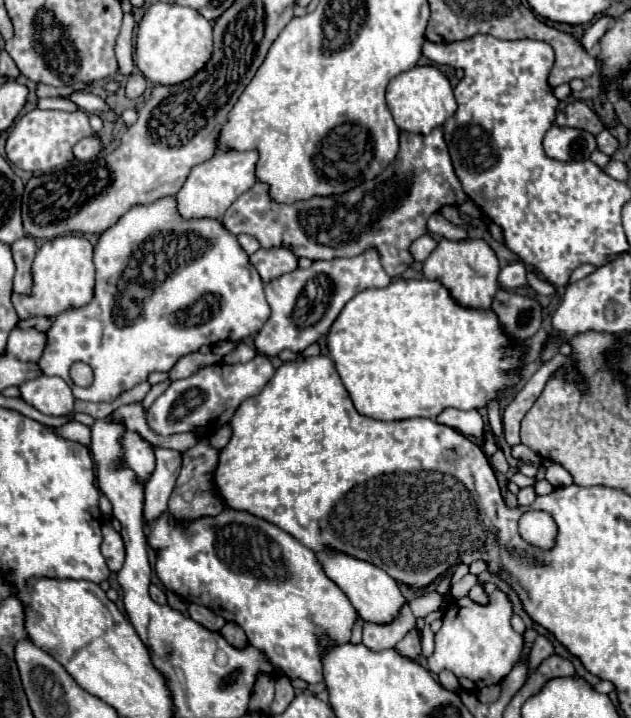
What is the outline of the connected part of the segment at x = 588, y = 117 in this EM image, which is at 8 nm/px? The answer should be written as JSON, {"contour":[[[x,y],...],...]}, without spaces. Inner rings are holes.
{"contour":[[[581,100],[567,102],[565,108],[557,112],[555,118],[557,126],[571,126],[571,128],[581,128],[591,134],[599,134],[603,130],[603,122],[595,116],[595,112]]]}

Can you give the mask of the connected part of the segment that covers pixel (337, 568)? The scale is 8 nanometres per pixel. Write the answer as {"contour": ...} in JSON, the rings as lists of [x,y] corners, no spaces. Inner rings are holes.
{"contour":[[[323,548],[323,552],[315,552],[315,556],[325,576],[345,592],[345,596],[349,598],[349,602],[353,604],[353,608],[363,620],[375,622],[375,624],[387,624],[399,614],[401,606],[405,604],[405,598],[401,596],[397,582],[391,576],[387,576],[387,572],[383,572],[381,568],[375,568],[365,560],[355,560],[353,556],[347,556],[343,552],[331,552],[329,548]]]}

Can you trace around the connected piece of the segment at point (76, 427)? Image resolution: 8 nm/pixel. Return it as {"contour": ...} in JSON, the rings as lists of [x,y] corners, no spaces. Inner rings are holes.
{"contour":[[[73,420],[73,422],[57,428],[57,432],[59,432],[63,438],[73,440],[73,442],[79,442],[79,444],[83,444],[83,446],[89,446],[89,444],[91,444],[91,430],[89,430],[89,426],[81,424],[81,422],[75,422],[75,420]]]}

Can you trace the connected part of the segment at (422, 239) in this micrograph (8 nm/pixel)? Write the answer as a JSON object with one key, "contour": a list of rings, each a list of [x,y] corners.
{"contour":[[[425,234],[425,236],[419,236],[419,240],[415,240],[411,244],[409,252],[411,252],[411,256],[413,256],[415,262],[423,262],[431,254],[431,250],[435,246],[437,246],[437,240],[433,240],[429,234]]]}

